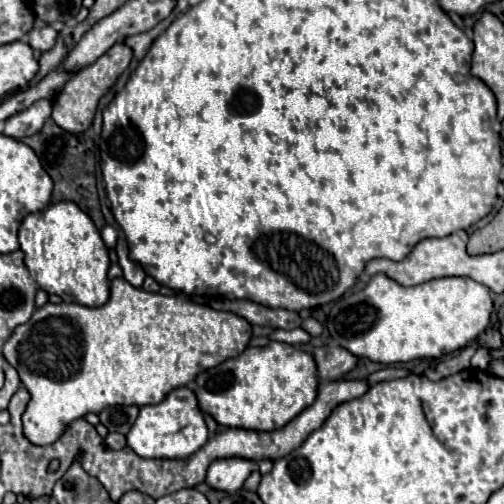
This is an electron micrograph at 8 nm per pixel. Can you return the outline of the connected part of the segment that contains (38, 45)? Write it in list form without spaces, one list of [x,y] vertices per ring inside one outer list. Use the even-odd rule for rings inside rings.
[[[38,24],[28,32],[28,44],[36,50],[46,52],[54,46],[56,36],[58,36],[58,32],[50,24]]]

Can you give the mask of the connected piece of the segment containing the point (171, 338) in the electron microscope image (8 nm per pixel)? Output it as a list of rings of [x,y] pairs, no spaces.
[[[114,278],[110,282],[110,300],[104,306],[88,308],[78,302],[48,302],[42,308],[36,308],[28,324],[20,324],[20,328],[16,328],[16,332],[6,340],[2,354],[18,370],[22,384],[30,392],[30,404],[22,416],[24,434],[30,442],[46,446],[58,440],[64,428],[86,412],[98,414],[106,406],[114,404],[158,404],[170,390],[186,386],[200,372],[242,354],[248,348],[250,338],[252,326],[238,314],[196,304],[188,296],[144,292],[128,284],[124,278]]]

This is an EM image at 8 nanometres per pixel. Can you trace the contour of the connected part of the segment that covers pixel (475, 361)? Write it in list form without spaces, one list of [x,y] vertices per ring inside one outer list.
[[[480,346],[480,348],[474,352],[474,356],[472,356],[472,368],[484,370],[492,360],[494,360],[494,358],[492,358],[492,354],[490,354],[490,348],[488,348],[488,346]]]

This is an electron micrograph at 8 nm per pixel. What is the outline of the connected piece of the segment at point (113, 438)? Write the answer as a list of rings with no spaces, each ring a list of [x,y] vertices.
[[[108,434],[104,438],[104,448],[108,450],[120,450],[126,446],[126,436],[124,434]]]

